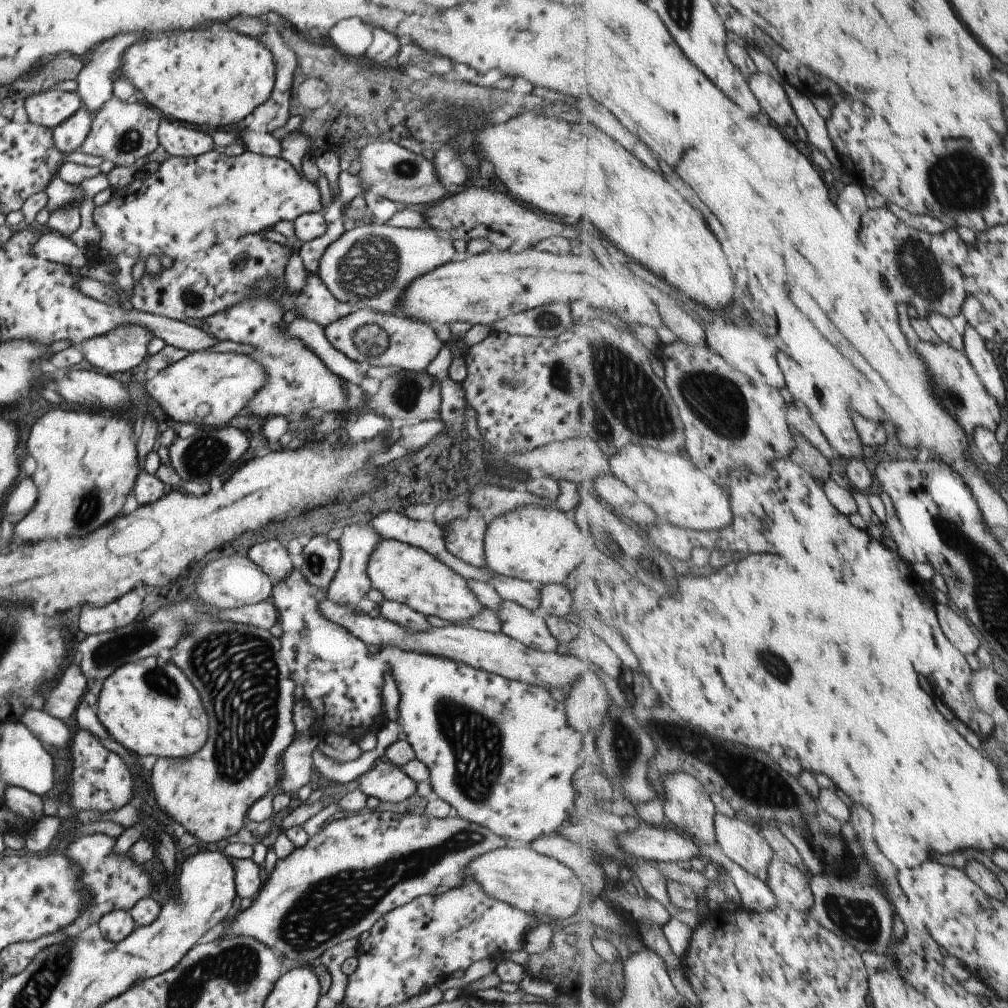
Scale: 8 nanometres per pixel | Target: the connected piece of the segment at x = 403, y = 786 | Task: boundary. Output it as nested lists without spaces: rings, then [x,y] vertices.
[[[382,759],[353,780],[352,787],[361,790],[367,797],[374,796],[392,803],[411,796],[415,790],[415,782],[400,767]]]

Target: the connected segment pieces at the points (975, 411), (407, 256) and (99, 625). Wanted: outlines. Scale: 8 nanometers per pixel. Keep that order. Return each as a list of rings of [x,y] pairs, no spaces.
[[[921,342],[917,346],[917,352],[929,362],[929,368],[933,370],[933,380],[935,380],[935,392],[939,400],[945,404],[945,408],[965,426],[969,434],[973,434],[979,426],[997,430],[999,422],[1002,422],[1001,415],[1004,408],[996,396],[993,396],[989,389],[983,384],[978,372],[975,372],[971,359],[965,351],[959,352],[956,347],[949,343],[931,344],[931,342]]]
[[[367,207],[378,222],[367,222],[353,226],[352,229],[343,231],[321,254],[318,260],[316,274],[321,282],[327,287],[327,290],[342,303],[349,303],[351,306],[361,302],[363,307],[387,313],[391,315],[398,314],[398,301],[408,284],[418,277],[451,262],[453,254],[453,245],[451,238],[444,232],[438,234],[431,227],[405,228],[404,226],[391,226],[383,222],[383,218]]]
[[[133,592],[117,598],[105,608],[83,606],[79,614],[79,630],[83,634],[96,635],[125,627],[141,615],[141,598]]]

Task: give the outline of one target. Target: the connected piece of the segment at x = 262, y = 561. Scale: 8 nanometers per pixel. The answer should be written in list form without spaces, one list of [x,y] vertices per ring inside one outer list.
[[[276,540],[251,546],[246,557],[253,561],[272,582],[281,580],[296,565],[297,560],[287,554],[285,547]]]

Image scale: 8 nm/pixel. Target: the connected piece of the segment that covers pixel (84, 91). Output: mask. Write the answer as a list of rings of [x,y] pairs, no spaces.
[[[119,34],[91,49],[89,62],[77,74],[78,85],[75,92],[92,116],[111,98],[112,80],[123,50],[131,46],[137,38],[139,34]]]

